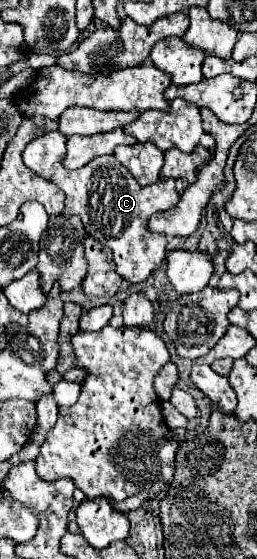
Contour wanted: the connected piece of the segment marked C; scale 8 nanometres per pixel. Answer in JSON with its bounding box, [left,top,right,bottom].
[22,131,180,283]

